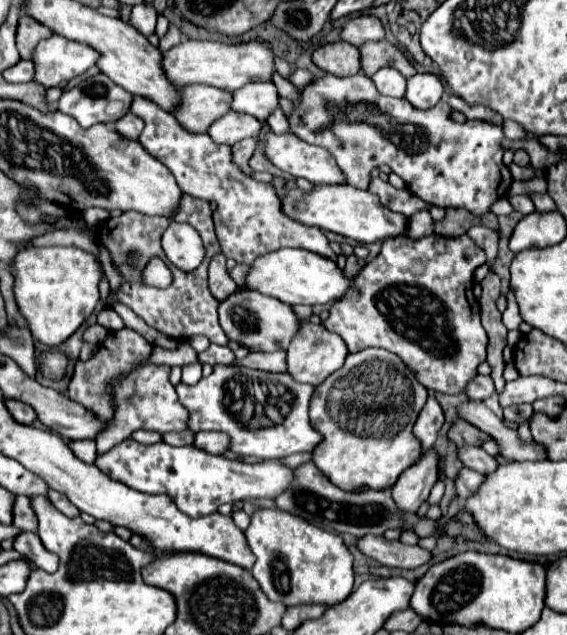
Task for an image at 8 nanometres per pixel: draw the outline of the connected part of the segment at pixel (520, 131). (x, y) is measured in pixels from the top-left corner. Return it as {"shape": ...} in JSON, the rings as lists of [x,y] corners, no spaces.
{"shape":[[[504,120],[502,130],[504,130],[506,140],[524,140],[526,138],[526,130],[514,120]]]}

